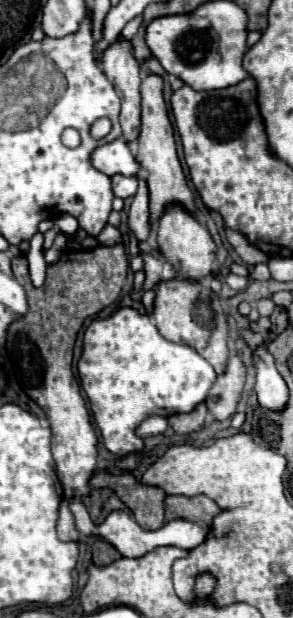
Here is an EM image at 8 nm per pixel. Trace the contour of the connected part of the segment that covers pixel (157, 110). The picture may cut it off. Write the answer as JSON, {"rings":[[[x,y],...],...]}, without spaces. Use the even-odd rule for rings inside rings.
{"rings":[[[150,73],[142,81],[142,131],[138,137],[140,149],[136,159],[140,159],[140,165],[150,173],[148,175],[148,189],[150,189],[150,213],[152,221],[162,215],[164,207],[168,203],[180,203],[188,211],[194,211],[194,195],[190,187],[186,185],[186,177],[176,153],[176,141],[174,141],[174,129],[168,117],[168,109],[162,97],[162,87],[164,79],[156,73]]]}

